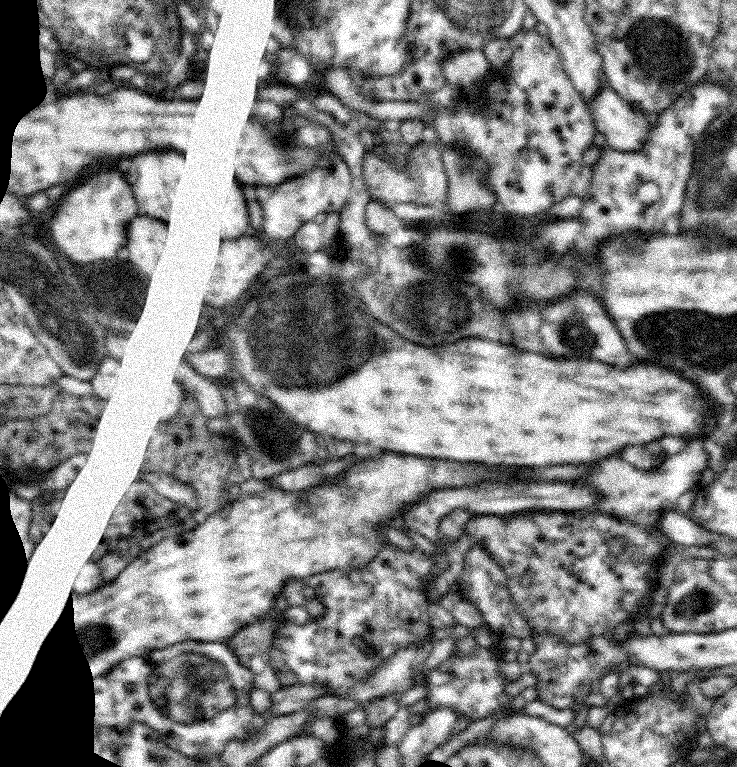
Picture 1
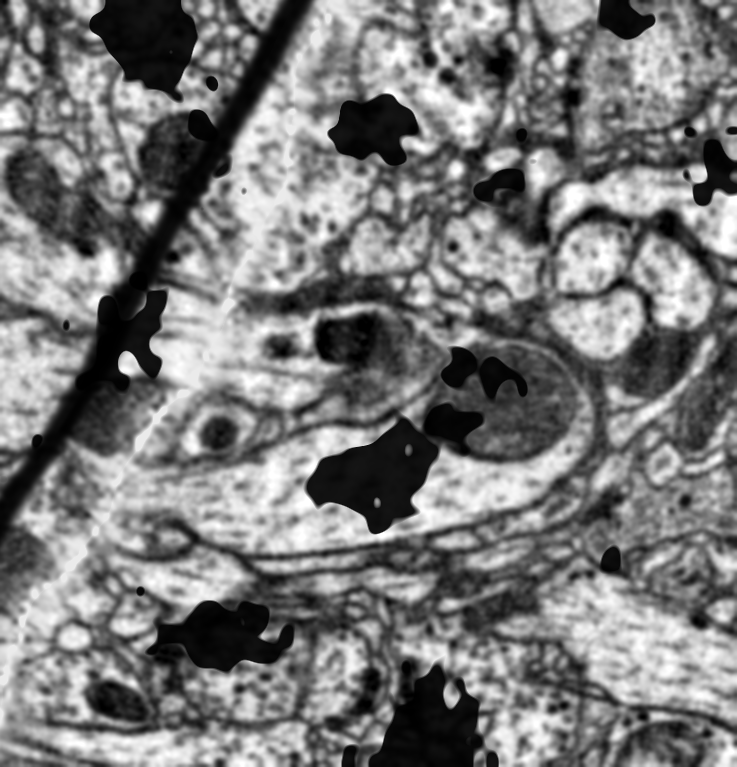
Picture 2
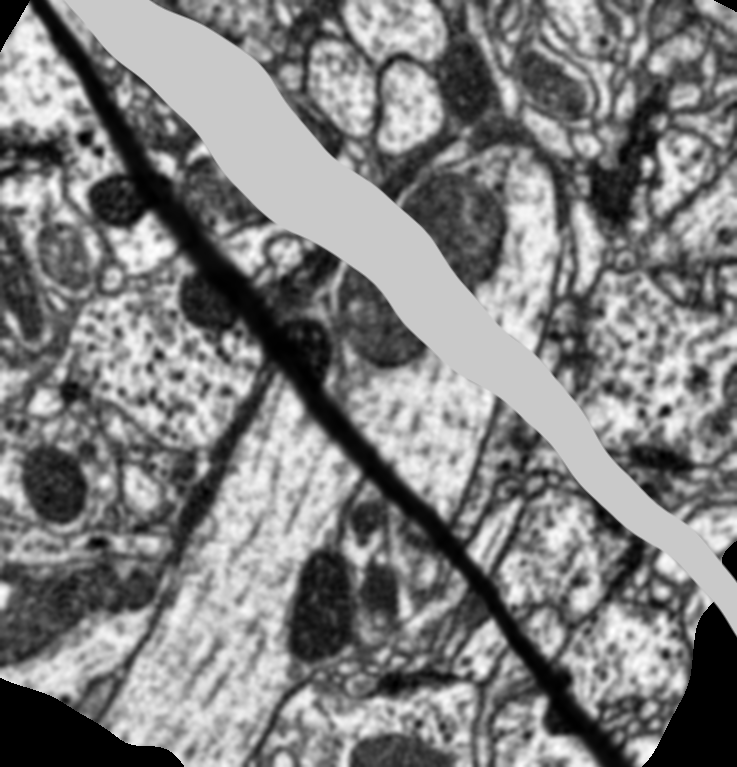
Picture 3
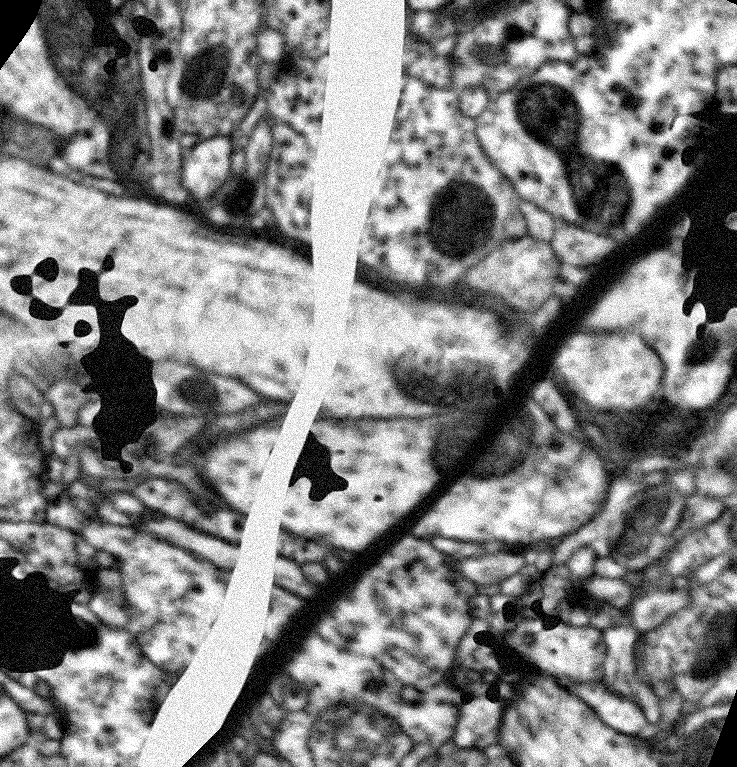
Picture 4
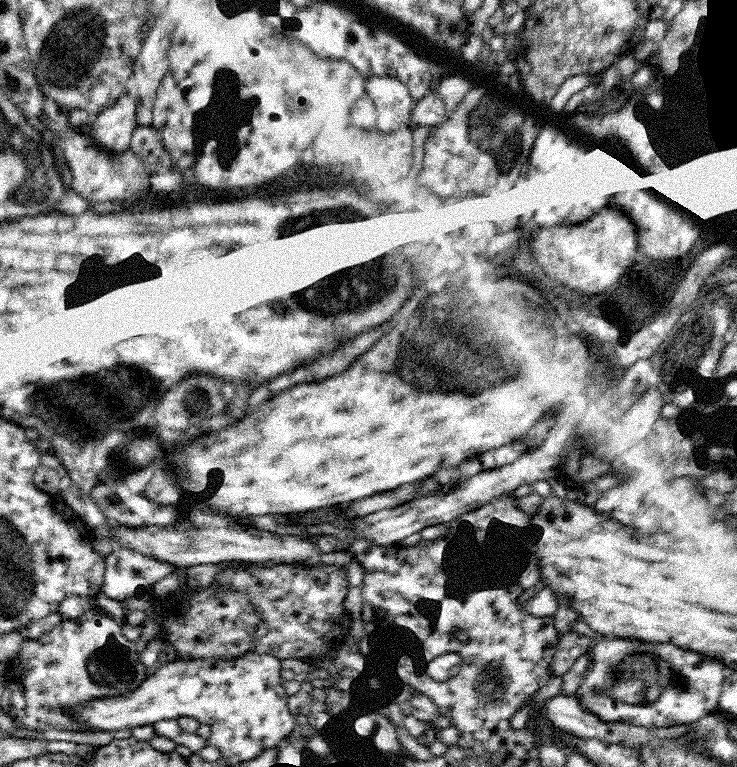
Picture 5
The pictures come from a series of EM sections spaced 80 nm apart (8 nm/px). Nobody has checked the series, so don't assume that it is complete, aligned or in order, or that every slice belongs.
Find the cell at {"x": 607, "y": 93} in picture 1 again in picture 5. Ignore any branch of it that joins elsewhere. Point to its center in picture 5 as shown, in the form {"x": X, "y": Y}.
{"x": 112, "y": 130}

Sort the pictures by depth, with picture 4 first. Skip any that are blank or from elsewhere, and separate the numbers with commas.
4, 3, 5, 2, 1

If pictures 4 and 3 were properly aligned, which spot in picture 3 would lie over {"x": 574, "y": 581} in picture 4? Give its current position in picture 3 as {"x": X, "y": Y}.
{"x": 608, "y": 157}

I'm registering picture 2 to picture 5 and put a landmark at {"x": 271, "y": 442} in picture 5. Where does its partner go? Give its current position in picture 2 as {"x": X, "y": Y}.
{"x": 296, "y": 473}

